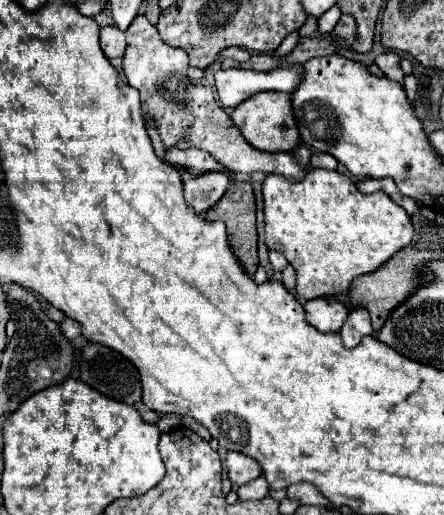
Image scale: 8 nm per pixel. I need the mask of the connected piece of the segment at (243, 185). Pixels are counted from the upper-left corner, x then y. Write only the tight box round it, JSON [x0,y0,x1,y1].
[206,182,258,274]

